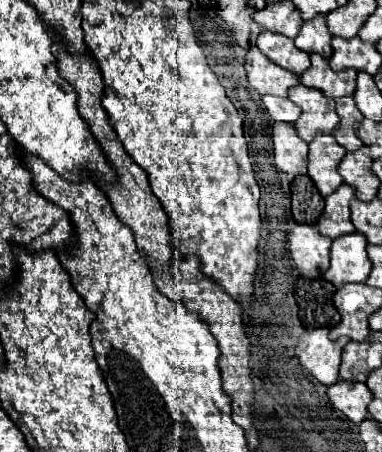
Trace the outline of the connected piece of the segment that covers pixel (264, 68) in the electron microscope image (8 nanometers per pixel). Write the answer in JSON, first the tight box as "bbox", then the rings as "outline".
{"bbox":[245,46,299,96],"outline":[[[257,46],[249,48],[245,56],[245,70],[249,84],[259,94],[273,94],[273,96],[287,96],[289,88],[299,82],[295,72],[289,72],[277,64],[273,64]]]}

